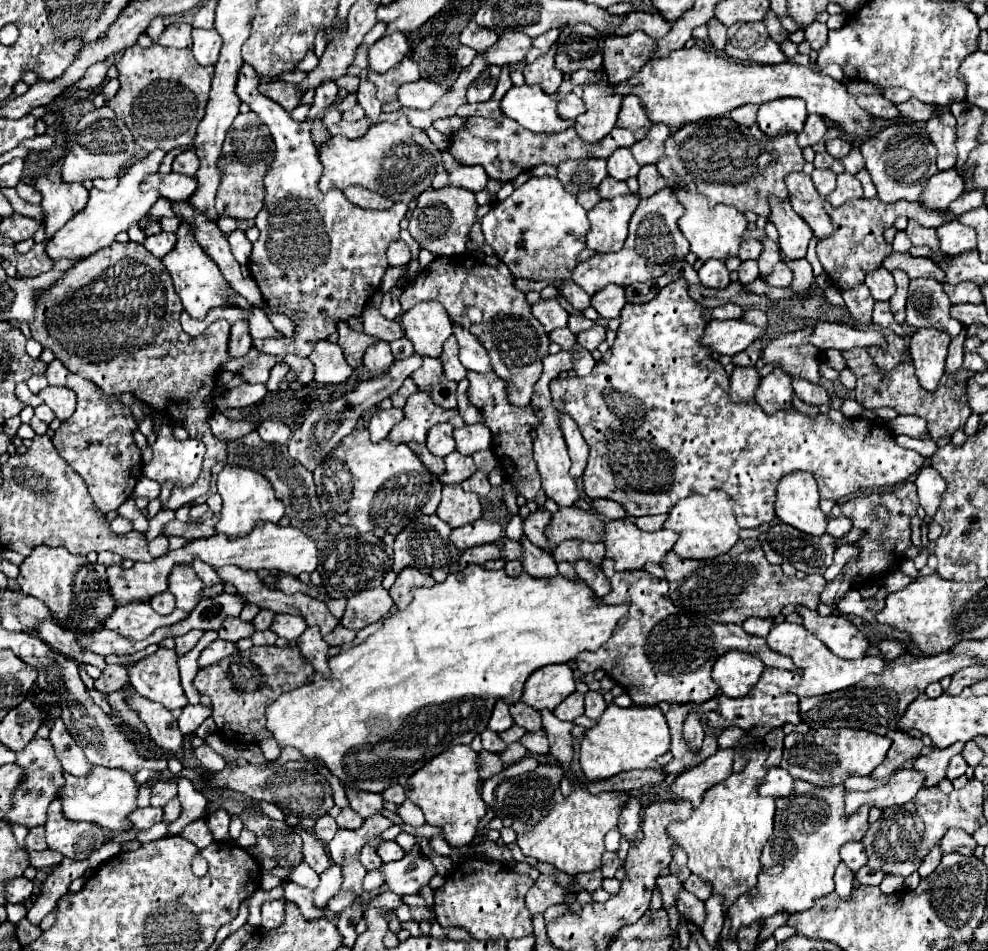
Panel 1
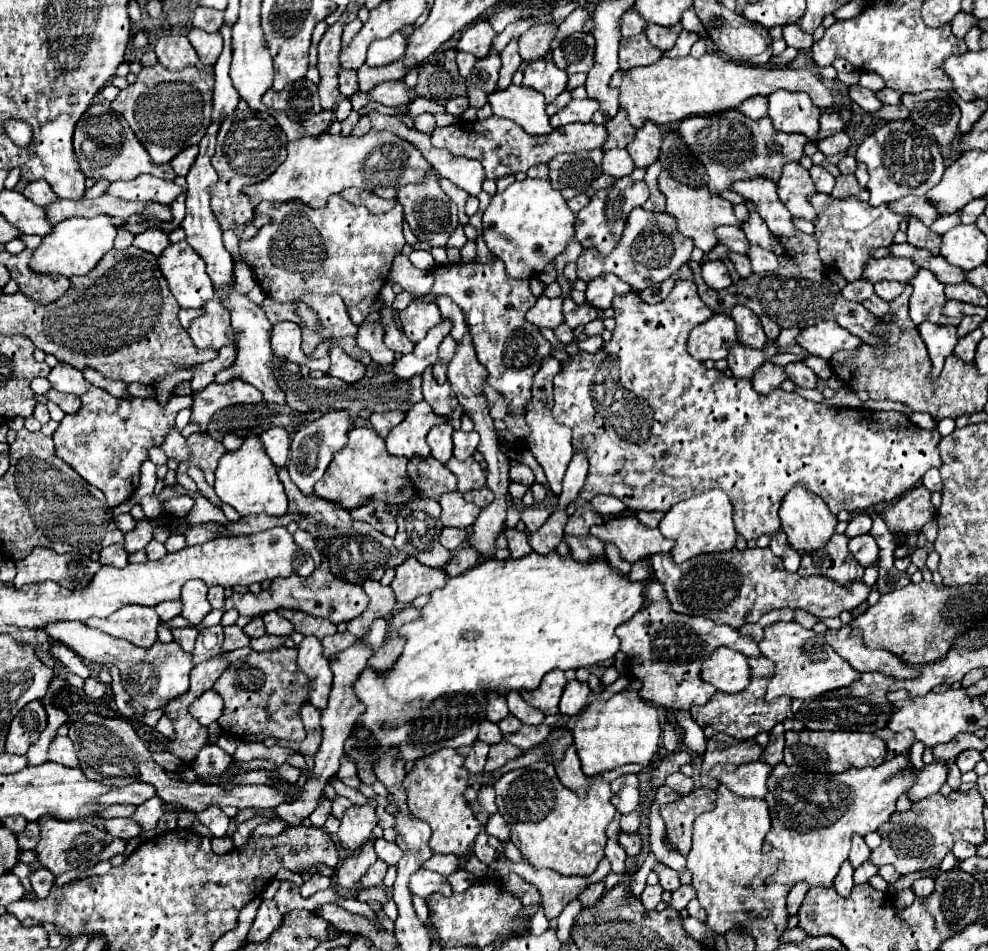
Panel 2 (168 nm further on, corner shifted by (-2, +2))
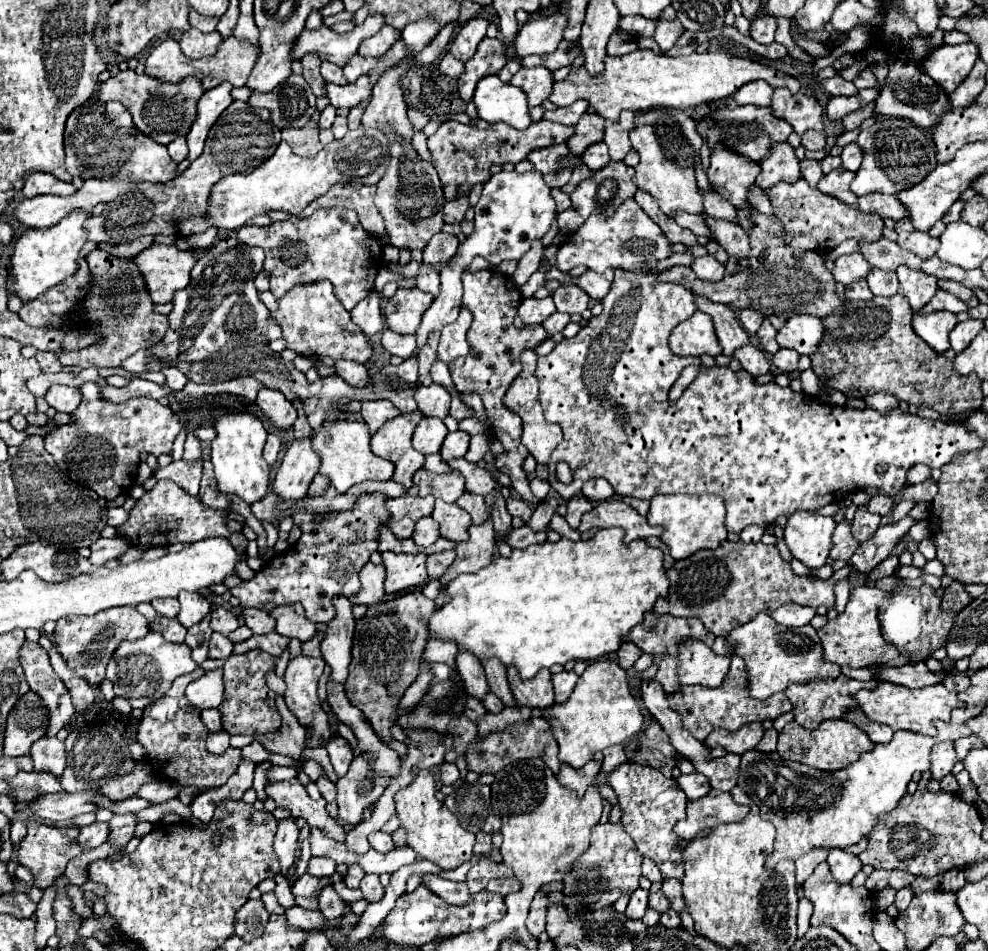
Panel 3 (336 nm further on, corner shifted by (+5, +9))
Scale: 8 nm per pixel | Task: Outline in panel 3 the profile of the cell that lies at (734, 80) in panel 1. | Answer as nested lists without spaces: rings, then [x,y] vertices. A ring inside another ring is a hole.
[[[636,49],[624,57],[606,57],[604,71],[596,77],[588,75],[584,67],[570,73],[564,81],[554,83],[550,101],[556,107],[572,105],[578,99],[588,99],[588,103],[608,121],[620,119],[620,111],[630,109],[634,113],[650,111],[656,107],[690,109],[710,101],[720,101],[734,95],[742,85],[764,79],[772,87],[788,87],[792,93],[800,93],[800,81],[792,75],[776,71],[764,63],[734,57],[728,53],[692,53],[688,57],[664,57],[650,49]]]

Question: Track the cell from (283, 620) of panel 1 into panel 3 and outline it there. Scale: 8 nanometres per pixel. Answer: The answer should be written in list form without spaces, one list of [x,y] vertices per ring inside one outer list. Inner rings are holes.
[[[244,609],[244,623],[256,633],[256,635],[264,635],[264,633],[272,633],[276,627],[276,619],[272,619],[272,615],[264,609]]]

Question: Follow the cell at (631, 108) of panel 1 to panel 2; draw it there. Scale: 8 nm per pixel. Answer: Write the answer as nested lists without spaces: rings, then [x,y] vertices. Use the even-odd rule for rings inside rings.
[[[617,112],[615,118],[605,122],[607,128],[607,142],[603,144],[603,150],[611,150],[611,148],[625,148],[627,142],[631,142],[631,138],[635,138],[635,128],[627,122],[627,116],[621,112]]]

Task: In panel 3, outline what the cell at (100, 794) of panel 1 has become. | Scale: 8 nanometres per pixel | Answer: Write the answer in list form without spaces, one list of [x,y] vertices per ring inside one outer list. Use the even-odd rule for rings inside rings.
[[[20,771],[20,775],[6,779],[6,783],[10,787],[10,797],[16,803],[26,803],[28,799],[36,799],[48,793],[64,793],[60,777],[48,775],[46,771]]]

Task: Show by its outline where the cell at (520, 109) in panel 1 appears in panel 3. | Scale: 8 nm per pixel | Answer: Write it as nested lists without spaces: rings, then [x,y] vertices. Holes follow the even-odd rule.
[[[496,75],[484,77],[476,85],[474,103],[478,117],[488,123],[504,121],[516,129],[526,129],[532,125],[526,93],[520,91],[520,87],[502,83]]]

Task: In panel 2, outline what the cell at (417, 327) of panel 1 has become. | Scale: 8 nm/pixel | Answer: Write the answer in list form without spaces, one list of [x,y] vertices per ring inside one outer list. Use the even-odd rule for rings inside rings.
[[[413,300],[405,310],[399,312],[401,330],[407,334],[411,342],[419,342],[425,338],[427,330],[441,322],[441,312],[435,302],[421,302]]]

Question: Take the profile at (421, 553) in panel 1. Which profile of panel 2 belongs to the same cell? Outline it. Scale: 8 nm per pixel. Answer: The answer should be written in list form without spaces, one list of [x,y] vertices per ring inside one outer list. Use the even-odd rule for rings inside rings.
[[[413,498],[405,506],[399,508],[399,518],[397,518],[397,534],[395,534],[395,548],[405,550],[409,556],[417,558],[421,564],[433,566],[433,568],[443,568],[449,562],[449,550],[445,550],[439,542],[439,534],[443,524],[439,522],[439,512],[441,506],[433,498]]]

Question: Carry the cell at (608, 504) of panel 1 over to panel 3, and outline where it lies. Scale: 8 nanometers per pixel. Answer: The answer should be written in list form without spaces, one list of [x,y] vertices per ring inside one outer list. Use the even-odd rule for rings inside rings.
[[[590,479],[584,487],[582,487],[582,493],[592,501],[592,503],[602,503],[602,501],[608,501],[614,497],[614,489],[610,487],[608,481],[604,479]]]

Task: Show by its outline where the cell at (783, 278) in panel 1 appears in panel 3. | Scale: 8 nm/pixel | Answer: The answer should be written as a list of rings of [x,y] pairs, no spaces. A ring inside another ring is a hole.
[[[706,217],[706,223],[712,229],[714,239],[728,251],[728,255],[740,259],[746,259],[750,255],[748,235],[744,235],[744,229],[740,225],[722,219],[712,219],[712,217]]]

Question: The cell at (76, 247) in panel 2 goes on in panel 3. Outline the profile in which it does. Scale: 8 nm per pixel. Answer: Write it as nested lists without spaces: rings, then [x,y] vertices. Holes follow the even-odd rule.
[[[72,211],[58,225],[48,229],[28,229],[14,245],[12,251],[12,275],[16,283],[8,283],[8,291],[16,293],[22,301],[36,299],[68,275],[78,271],[78,255],[88,241],[88,229],[84,221],[90,217],[86,211]]]

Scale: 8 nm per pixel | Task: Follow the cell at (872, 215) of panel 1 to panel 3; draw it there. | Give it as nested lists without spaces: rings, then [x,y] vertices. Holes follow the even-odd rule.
[[[804,179],[796,183],[778,183],[768,191],[770,203],[774,207],[774,215],[784,223],[786,243],[800,249],[816,249],[826,253],[828,249],[838,247],[844,239],[858,239],[858,241],[876,241],[882,237],[884,221],[878,215],[862,215],[858,207],[848,207],[840,203],[840,199],[820,193],[812,189]]]

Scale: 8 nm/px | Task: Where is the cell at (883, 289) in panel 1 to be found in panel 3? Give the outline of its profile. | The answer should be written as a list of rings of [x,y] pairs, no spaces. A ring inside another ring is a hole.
[[[872,269],[866,277],[870,291],[874,295],[884,295],[884,297],[892,297],[898,291],[898,277],[892,271],[880,271],[880,269]]]

